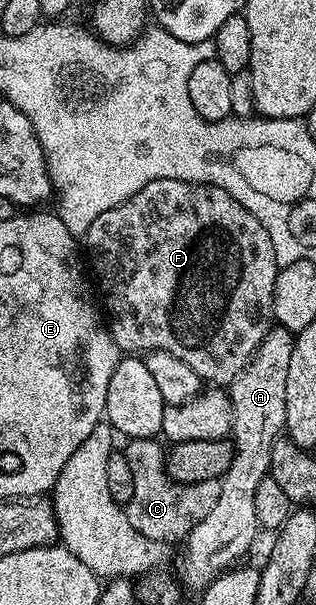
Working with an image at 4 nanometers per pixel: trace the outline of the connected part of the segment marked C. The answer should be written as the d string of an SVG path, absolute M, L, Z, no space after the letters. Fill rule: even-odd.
M133 437L127 442L128 449L123 450L124 457L130 463L130 471L134 471L134 495L128 501L126 512L130 523L134 523L134 527L138 531L142 531L142 535L146 535L146 539L165 543L183 542L189 531L199 521L206 519L206 515L210 515L210 507L214 507L220 494L220 482L202 481L193 485L179 485L178 482L171 481L164 470L165 446L160 446L158 442L159 440L150 437Z

